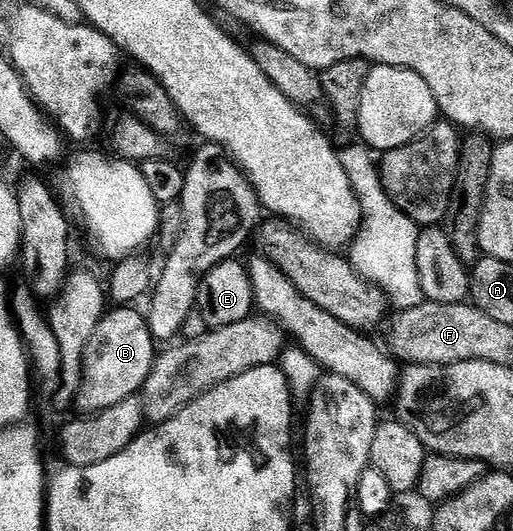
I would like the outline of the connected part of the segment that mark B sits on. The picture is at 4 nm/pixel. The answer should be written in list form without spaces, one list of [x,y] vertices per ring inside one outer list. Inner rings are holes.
[[[133,306],[114,307],[106,311],[99,326],[95,326],[95,334],[91,334],[87,350],[83,350],[81,385],[75,401],[76,411],[81,411],[78,413],[95,416],[103,410],[111,410],[111,406],[119,406],[123,398],[136,396],[144,389],[159,348],[149,329],[148,319],[142,313],[140,316],[137,310]]]

